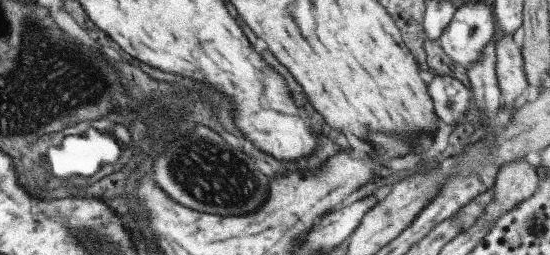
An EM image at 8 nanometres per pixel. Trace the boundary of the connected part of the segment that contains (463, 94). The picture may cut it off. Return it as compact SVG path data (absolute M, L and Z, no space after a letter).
M434 76L434 80L428 84L428 90L432 94L434 112L442 122L454 128L466 122L468 102L472 98L470 88L462 86L456 78Z

